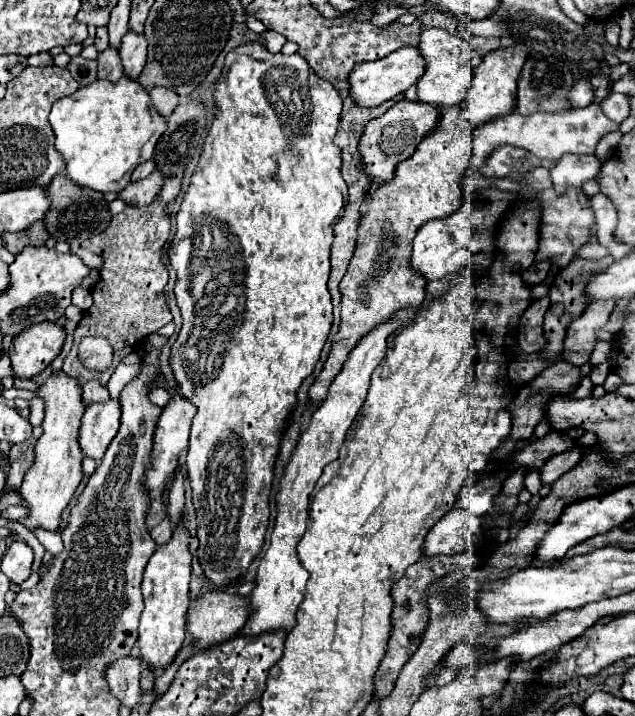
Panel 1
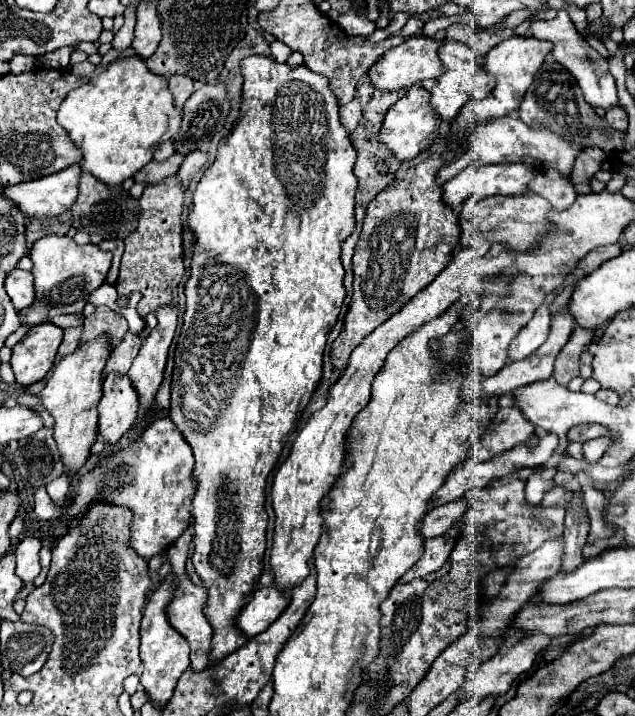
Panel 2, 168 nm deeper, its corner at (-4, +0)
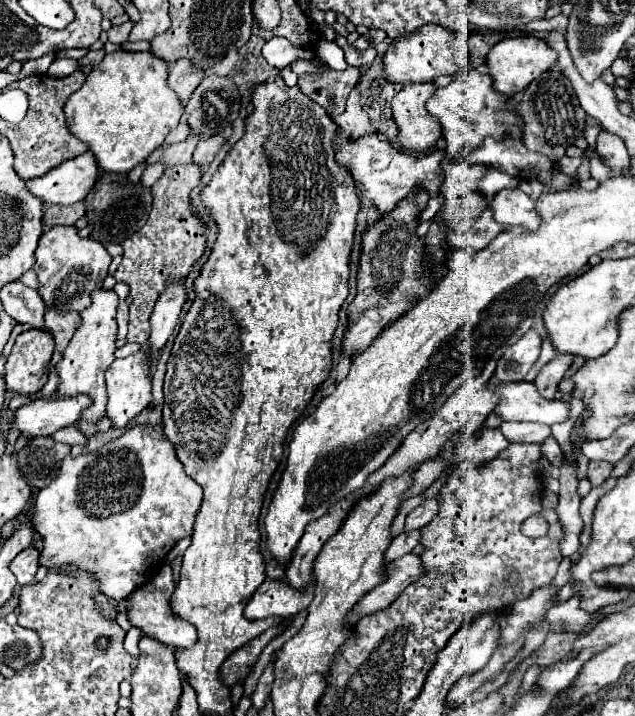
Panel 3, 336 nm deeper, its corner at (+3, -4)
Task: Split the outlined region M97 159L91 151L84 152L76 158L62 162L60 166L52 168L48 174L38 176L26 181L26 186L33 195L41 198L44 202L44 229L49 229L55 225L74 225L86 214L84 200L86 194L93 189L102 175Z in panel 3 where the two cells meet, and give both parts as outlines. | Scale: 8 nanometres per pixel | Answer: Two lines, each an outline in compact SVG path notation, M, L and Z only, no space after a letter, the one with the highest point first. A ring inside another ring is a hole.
M87 151L76 158L62 162L60 166L52 168L44 176L38 176L26 181L26 186L32 191L33 195L43 200L44 205L69 206L76 202L84 201L86 194L89 194L93 189L102 173L99 165L97 165L97 159L95 159L94 154L91 151Z
M84 201L69 206L44 205L44 229L55 225L74 225L84 214L86 214Z

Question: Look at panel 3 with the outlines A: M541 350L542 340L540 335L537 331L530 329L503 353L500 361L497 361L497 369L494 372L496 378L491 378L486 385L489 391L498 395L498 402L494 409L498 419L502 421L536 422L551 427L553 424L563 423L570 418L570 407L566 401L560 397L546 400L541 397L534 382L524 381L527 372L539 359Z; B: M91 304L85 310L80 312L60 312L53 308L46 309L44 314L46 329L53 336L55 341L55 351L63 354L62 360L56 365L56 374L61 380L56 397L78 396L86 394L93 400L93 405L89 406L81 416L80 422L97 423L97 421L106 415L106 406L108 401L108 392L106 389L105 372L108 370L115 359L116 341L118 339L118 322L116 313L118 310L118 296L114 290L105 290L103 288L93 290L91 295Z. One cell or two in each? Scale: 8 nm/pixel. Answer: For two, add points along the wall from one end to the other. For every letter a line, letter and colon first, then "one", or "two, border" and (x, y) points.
A: two, border (496, 378), (501, 381), (523, 381)
B: two, border (80, 313), (80, 320), (76, 325), (76, 330), (62, 353)

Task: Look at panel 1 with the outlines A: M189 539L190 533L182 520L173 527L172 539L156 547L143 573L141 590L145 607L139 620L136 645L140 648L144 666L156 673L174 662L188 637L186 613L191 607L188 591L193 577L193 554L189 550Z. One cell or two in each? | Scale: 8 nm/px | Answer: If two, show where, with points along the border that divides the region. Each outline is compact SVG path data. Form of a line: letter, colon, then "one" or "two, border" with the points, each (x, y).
A: one

